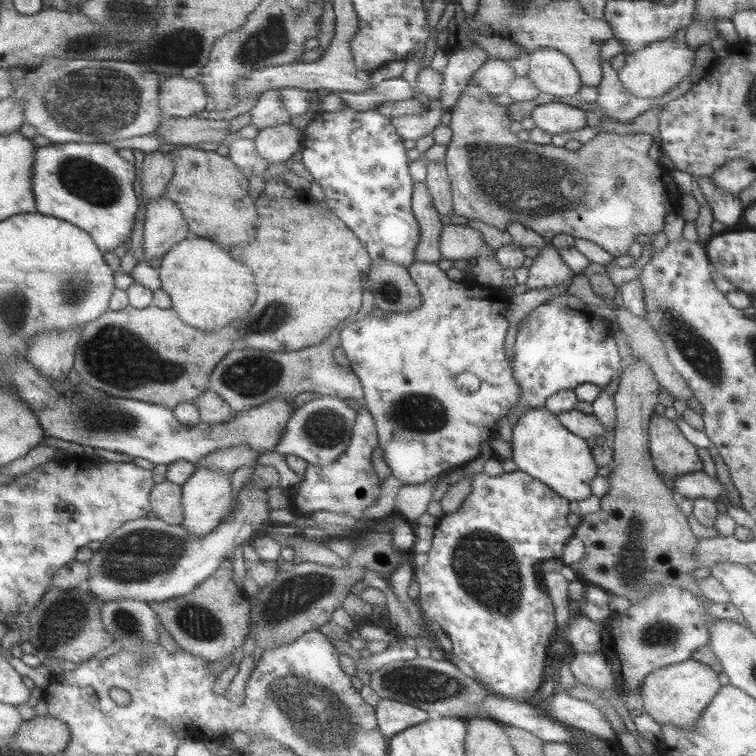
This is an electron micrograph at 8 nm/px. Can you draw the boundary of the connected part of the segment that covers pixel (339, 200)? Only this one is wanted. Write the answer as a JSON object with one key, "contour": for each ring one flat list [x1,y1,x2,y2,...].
{"contour":[[345,106,339,112,325,112,307,126,302,162,313,174,315,181,321,184,331,210,351,227,367,247,373,258,372,264,393,261,410,269,417,259,415,255,421,241,422,226,413,208,416,182,409,172,409,156,403,141,392,120,385,118,378,110,361,112]]}

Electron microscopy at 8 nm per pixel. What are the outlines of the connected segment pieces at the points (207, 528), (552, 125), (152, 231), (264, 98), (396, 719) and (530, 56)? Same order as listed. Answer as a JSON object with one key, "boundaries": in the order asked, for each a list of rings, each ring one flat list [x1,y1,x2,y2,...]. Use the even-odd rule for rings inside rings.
{"boundaries":[[[198,466,192,477,183,485,185,526,194,535,206,535,213,532,230,513,233,506,233,474,218,473,209,467]],[[559,102,535,106,529,118,533,120,535,128,539,128,551,136,581,130,586,126,583,110]],[[163,196,150,199,146,211,146,260,163,257,179,242,193,235,186,214,175,200]],[[271,89,258,97,256,105,252,107,251,124,258,131,292,123,292,115,287,110,280,89]],[[390,698,382,699,376,708,376,713,379,718,379,729,387,740,431,717,422,708]],[[539,49,526,54,529,77,539,92,551,96,577,96,581,81,568,56,555,49]]]}

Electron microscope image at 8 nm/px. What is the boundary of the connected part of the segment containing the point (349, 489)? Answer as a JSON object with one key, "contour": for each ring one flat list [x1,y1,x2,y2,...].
{"contour":[[363,406,358,410,358,419,347,450,329,466,308,463,305,482,300,483,296,496,290,497,292,512,309,516,312,512,328,510,337,514,364,519,364,512,382,496,384,480,377,474,373,464,373,453,380,446,374,414]]}

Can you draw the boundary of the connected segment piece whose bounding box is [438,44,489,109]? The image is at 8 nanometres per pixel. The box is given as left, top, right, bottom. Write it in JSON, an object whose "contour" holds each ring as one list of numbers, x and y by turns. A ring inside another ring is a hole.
{"contour":[[475,44,470,48,456,50,448,55,448,61,440,82,438,102,443,109,451,109,464,86,469,84,472,74,488,59,487,53]]}

